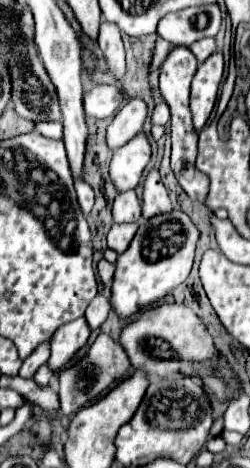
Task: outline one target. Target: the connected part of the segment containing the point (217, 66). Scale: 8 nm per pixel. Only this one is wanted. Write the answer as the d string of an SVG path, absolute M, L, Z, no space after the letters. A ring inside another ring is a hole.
M222 51L212 53L212 57L208 57L208 61L198 65L196 69L196 75L192 79L192 93L190 93L190 113L196 131L200 131L206 125L214 109L222 75L224 75Z

